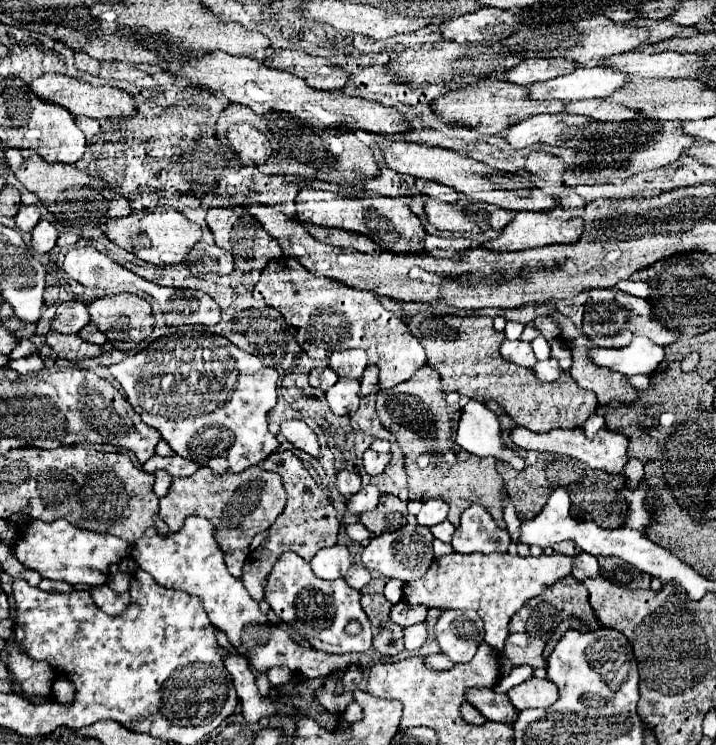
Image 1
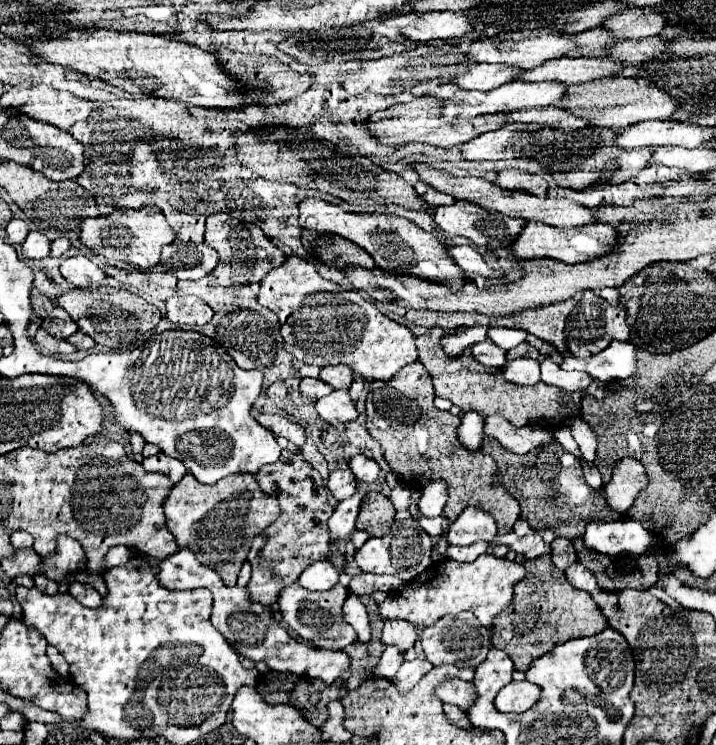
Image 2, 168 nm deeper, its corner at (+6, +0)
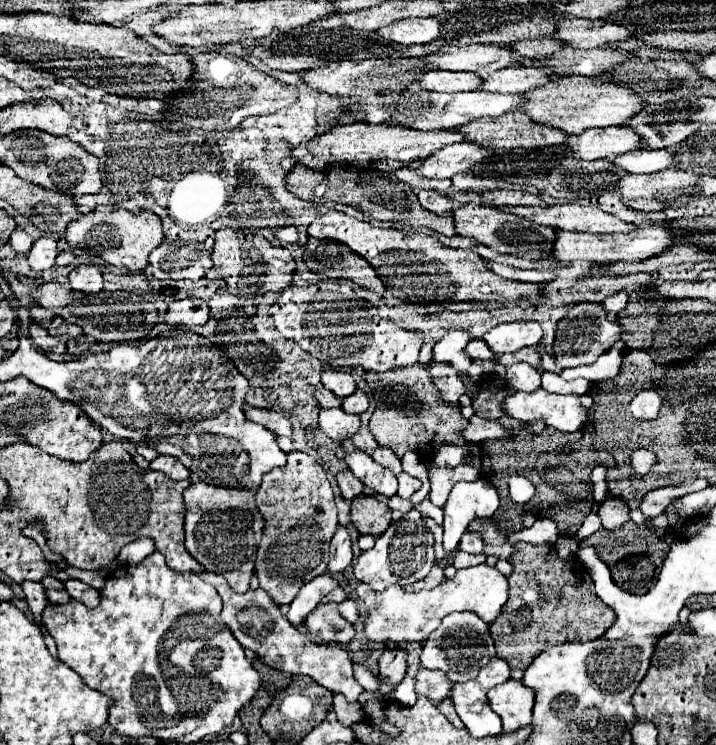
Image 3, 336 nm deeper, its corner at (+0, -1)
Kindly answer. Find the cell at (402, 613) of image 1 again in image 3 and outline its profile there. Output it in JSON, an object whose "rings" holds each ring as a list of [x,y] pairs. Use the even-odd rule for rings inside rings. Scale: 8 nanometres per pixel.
{"rings":[[[385,648],[385,652],[379,658],[379,678],[391,678],[393,684],[399,684],[407,670],[407,650]]]}

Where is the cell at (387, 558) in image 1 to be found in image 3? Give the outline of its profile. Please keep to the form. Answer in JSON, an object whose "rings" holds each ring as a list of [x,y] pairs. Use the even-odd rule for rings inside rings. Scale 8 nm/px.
{"rings":[[[411,510],[399,520],[393,520],[391,526],[375,540],[375,546],[371,550],[361,552],[353,574],[359,582],[369,584],[375,592],[383,592],[393,584],[413,584],[423,580],[433,564],[433,534],[421,514],[417,510]]]}

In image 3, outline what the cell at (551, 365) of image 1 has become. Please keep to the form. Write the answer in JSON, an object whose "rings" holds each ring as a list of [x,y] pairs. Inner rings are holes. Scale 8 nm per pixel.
{"rings":[[[519,362],[507,368],[507,384],[513,390],[523,390],[523,392],[533,392],[541,386],[541,372],[529,366],[527,362]]]}

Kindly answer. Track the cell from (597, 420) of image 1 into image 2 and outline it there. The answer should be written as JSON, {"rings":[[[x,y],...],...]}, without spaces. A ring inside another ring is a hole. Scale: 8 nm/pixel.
{"rings":[[[579,417],[579,421],[575,421],[575,425],[571,427],[571,433],[573,433],[573,439],[577,441],[577,445],[583,453],[583,459],[589,465],[593,465],[595,457],[597,457],[597,441],[595,441],[595,435],[593,435],[591,427]]]}

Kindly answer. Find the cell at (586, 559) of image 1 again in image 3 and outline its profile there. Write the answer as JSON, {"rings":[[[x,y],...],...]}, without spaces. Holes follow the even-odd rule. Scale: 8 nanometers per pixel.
{"rings":[[[559,536],[559,538],[557,538],[557,542],[555,542],[555,548],[557,548],[559,558],[571,558],[571,556],[575,556],[575,554],[577,554],[579,544],[577,544],[573,538]]]}

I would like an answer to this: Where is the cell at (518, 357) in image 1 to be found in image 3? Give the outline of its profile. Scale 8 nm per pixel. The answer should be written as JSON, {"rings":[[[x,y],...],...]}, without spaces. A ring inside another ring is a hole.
{"rings":[[[471,340],[467,354],[473,360],[495,360],[495,354],[493,350],[489,350],[489,346],[485,346],[485,340]]]}

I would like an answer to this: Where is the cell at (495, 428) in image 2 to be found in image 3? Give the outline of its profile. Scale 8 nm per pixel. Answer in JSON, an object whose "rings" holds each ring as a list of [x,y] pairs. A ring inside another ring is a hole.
{"rings":[[[471,416],[469,418],[469,426],[463,430],[463,438],[477,444],[477,442],[485,442],[485,440],[491,440],[491,438],[507,438],[507,440],[515,440],[511,430],[501,426],[499,422],[493,422],[493,420],[487,420],[487,418],[481,418],[481,416]]]}

